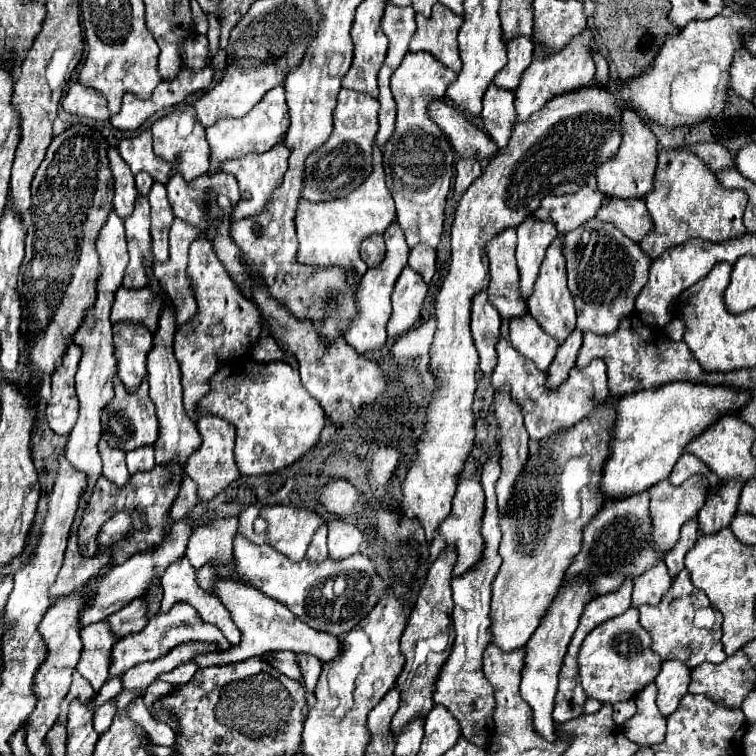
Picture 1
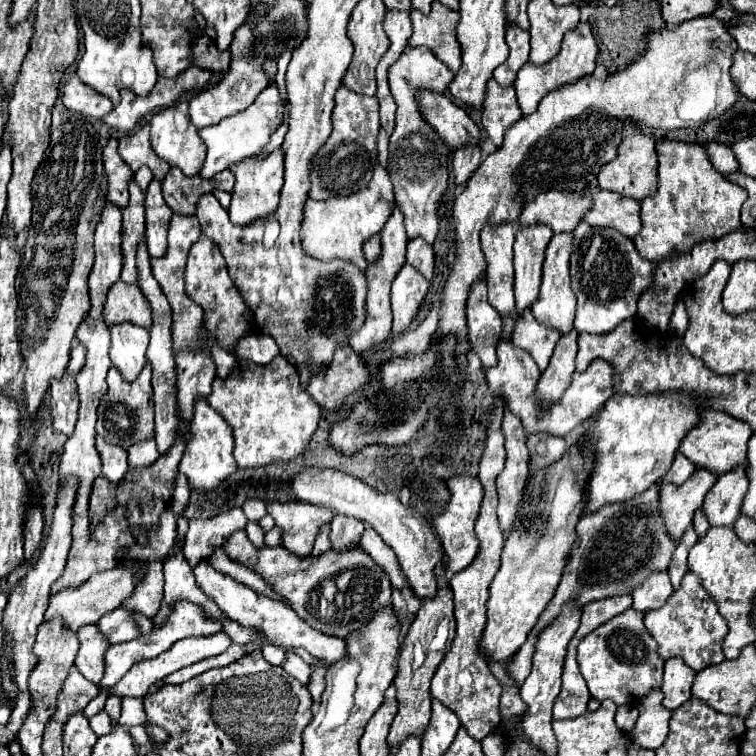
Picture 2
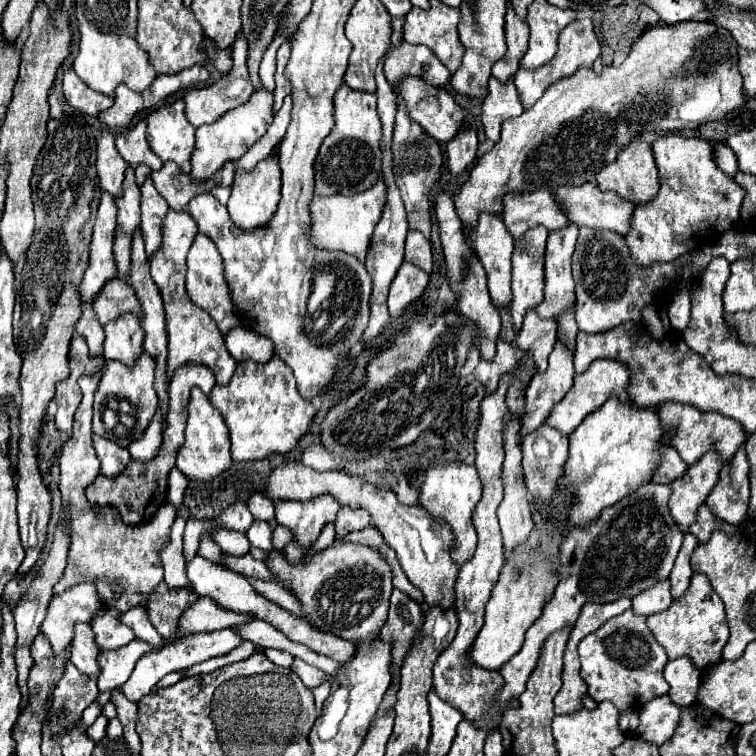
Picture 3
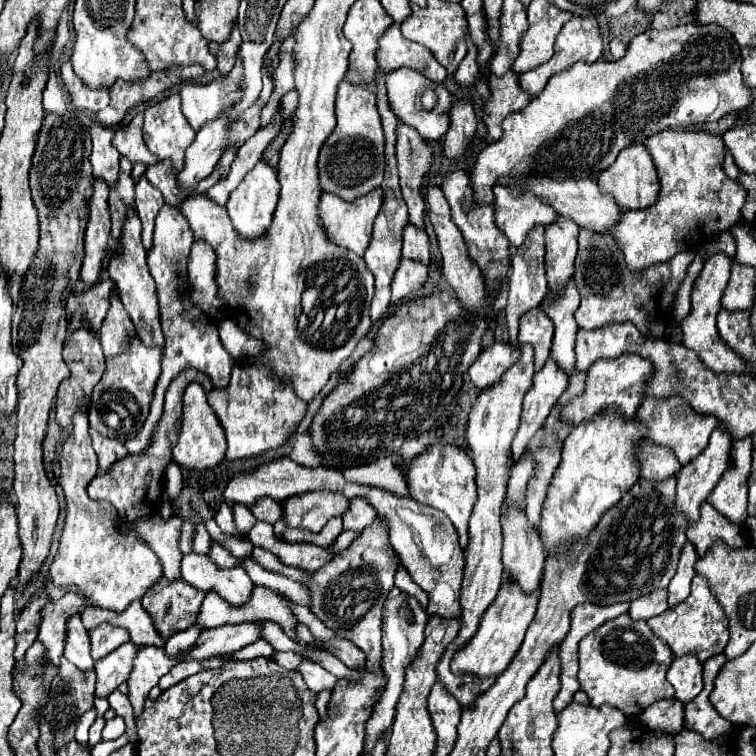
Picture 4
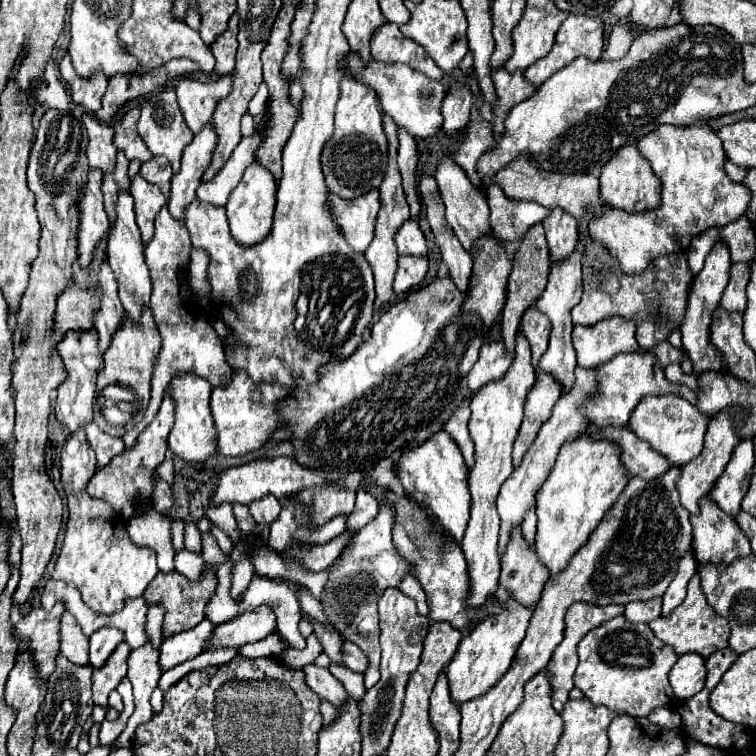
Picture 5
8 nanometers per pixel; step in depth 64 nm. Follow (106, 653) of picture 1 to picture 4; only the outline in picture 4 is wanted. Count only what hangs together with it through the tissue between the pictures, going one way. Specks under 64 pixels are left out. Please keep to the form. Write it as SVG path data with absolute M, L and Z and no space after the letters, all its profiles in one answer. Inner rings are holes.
M78 616L70 618L66 624L66 646L64 646L64 656L76 664L80 670L92 670L94 660L90 656L90 636L88 630L84 628L82 620Z

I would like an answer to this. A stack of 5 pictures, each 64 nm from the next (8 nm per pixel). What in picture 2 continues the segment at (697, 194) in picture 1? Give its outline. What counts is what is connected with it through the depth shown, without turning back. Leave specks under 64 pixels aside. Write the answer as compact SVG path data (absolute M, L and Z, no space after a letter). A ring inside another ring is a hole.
M658 140L656 142L658 152L658 192L654 196L648 196L640 204L640 220L642 230L632 238L638 254L650 262L662 262L664 258L674 258L678 254L686 254L686 250L702 240L714 240L728 232L734 232L742 226L740 222L740 208L744 200L748 198L746 190L742 190L738 184L730 182L724 174L714 170L706 148L702 144L688 144L688 142L676 142L676 140Z

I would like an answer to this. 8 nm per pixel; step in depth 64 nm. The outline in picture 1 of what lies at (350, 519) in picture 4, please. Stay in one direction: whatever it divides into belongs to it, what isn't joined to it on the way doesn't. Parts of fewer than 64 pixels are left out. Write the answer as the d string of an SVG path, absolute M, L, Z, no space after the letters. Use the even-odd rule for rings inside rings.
M332 520L328 524L328 554L336 560L358 552L364 534L358 526L346 520Z

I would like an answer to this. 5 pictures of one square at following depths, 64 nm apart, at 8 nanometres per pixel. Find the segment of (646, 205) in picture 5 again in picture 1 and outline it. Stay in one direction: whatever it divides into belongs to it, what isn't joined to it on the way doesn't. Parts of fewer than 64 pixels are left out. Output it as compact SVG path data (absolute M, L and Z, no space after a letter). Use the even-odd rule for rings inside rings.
M624 110L622 112L622 144L614 158L604 162L598 172L598 190L616 198L644 198L650 188L654 188L654 172L658 164L658 140L644 126L636 112Z

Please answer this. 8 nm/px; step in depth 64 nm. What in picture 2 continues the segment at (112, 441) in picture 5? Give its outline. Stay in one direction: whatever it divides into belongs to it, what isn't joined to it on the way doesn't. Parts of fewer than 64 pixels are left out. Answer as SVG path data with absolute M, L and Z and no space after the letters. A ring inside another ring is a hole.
M96 436L96 450L102 458L102 474L114 484L120 482L128 470L128 458L126 458L128 452L122 450L120 446L104 442L100 436Z

